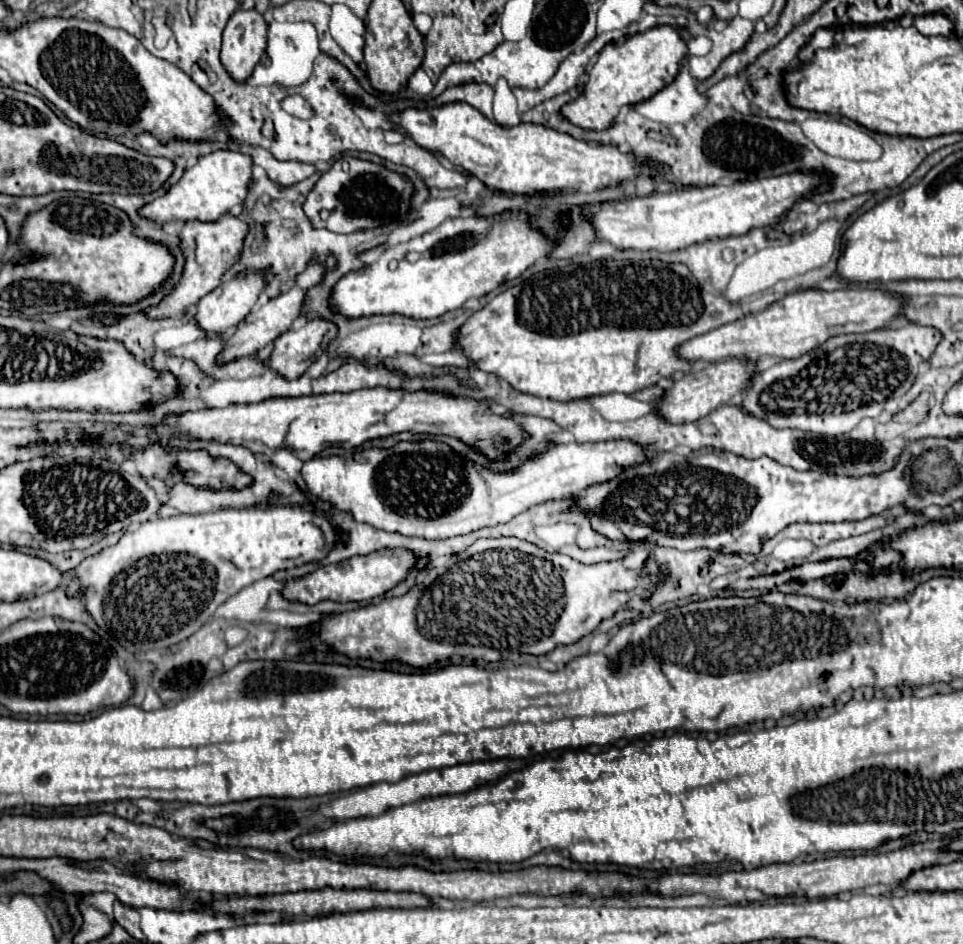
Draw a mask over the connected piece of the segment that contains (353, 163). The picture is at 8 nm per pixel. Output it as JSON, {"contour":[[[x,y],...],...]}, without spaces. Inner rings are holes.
{"contour":[[[347,156],[345,160],[349,168],[343,170],[343,162],[337,160],[331,170],[319,178],[317,186],[305,200],[303,208],[311,218],[313,226],[327,228],[339,234],[349,234],[363,228],[379,228],[391,222],[403,222],[409,214],[409,198],[413,194],[411,182],[381,164],[357,160],[351,156]],[[321,212],[329,212],[329,216],[323,220]]]}

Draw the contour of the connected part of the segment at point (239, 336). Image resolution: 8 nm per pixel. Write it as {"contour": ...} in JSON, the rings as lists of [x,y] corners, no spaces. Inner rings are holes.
{"contour":[[[313,262],[303,274],[299,274],[297,284],[295,284],[289,292],[269,298],[267,292],[264,291],[258,298],[251,312],[247,315],[247,318],[245,318],[243,322],[239,322],[237,330],[225,340],[223,350],[221,350],[221,352],[217,354],[217,358],[215,358],[215,364],[217,364],[217,366],[223,366],[223,364],[229,364],[229,362],[233,362],[233,360],[237,360],[237,358],[245,358],[245,356],[257,354],[259,350],[263,350],[265,346],[269,346],[279,334],[287,332],[287,328],[293,324],[293,320],[295,320],[297,316],[301,316],[301,306],[303,306],[305,290],[311,288],[311,286],[315,286],[317,282],[321,282],[323,272],[325,272],[325,266]]]}

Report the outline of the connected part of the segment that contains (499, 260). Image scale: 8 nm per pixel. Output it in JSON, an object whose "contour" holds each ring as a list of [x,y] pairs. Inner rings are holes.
{"contour":[[[501,214],[501,216],[473,216],[451,218],[437,226],[433,232],[417,236],[407,244],[397,244],[383,252],[383,256],[361,270],[345,274],[329,294],[329,310],[347,318],[361,318],[373,314],[401,314],[415,320],[431,320],[445,312],[461,308],[469,298],[481,298],[493,292],[499,284],[519,278],[529,266],[551,252],[551,242],[543,232],[533,230],[527,222],[527,214]]]}

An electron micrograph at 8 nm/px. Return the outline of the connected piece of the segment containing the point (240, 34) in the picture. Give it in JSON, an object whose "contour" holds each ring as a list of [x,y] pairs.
{"contour":[[[239,8],[223,30],[221,64],[235,82],[245,82],[265,52],[265,20],[257,10]]]}

